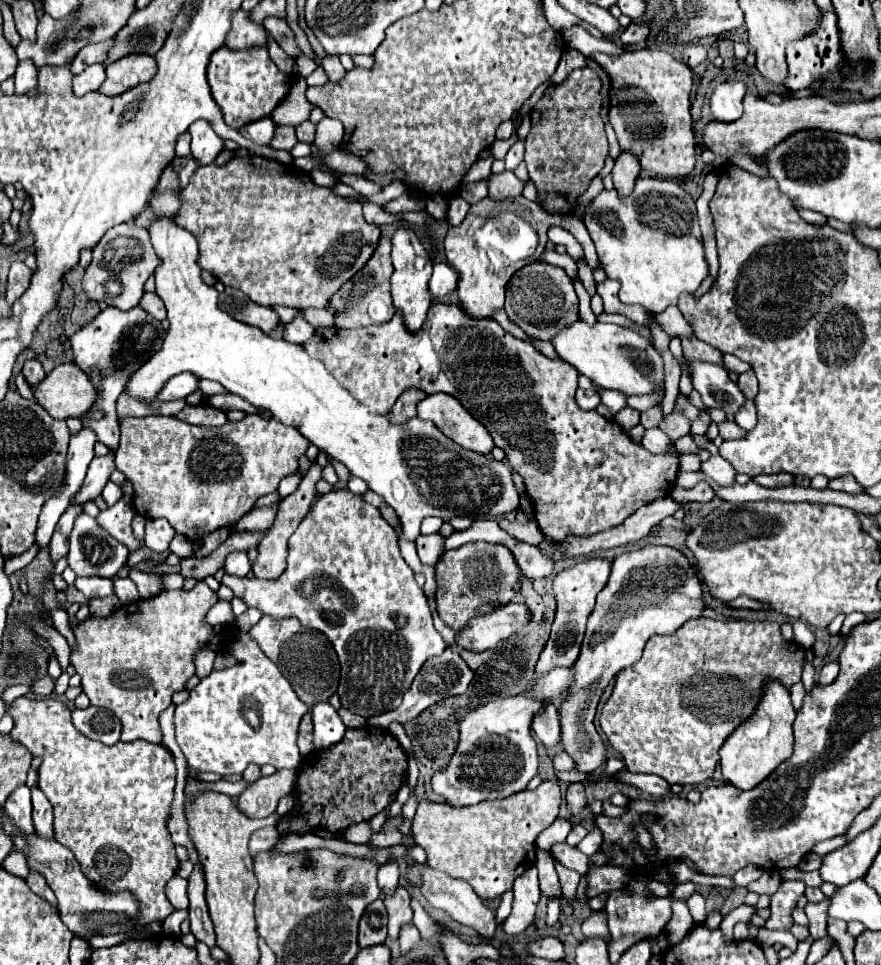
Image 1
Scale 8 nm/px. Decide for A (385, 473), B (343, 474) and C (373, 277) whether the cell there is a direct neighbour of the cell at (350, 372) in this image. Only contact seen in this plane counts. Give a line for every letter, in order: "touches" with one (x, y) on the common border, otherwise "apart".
A: touches (341, 383)
B: apart
C: touches (366, 325)

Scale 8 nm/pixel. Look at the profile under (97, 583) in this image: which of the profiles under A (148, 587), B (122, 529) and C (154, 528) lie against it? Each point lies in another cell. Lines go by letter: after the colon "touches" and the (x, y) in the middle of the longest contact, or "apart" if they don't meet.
A: apart
B: apart
C: apart

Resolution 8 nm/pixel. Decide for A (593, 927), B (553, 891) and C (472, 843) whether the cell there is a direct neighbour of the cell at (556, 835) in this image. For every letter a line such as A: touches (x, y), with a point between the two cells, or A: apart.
A: apart
B: touches (542, 849)
C: touches (542, 830)

